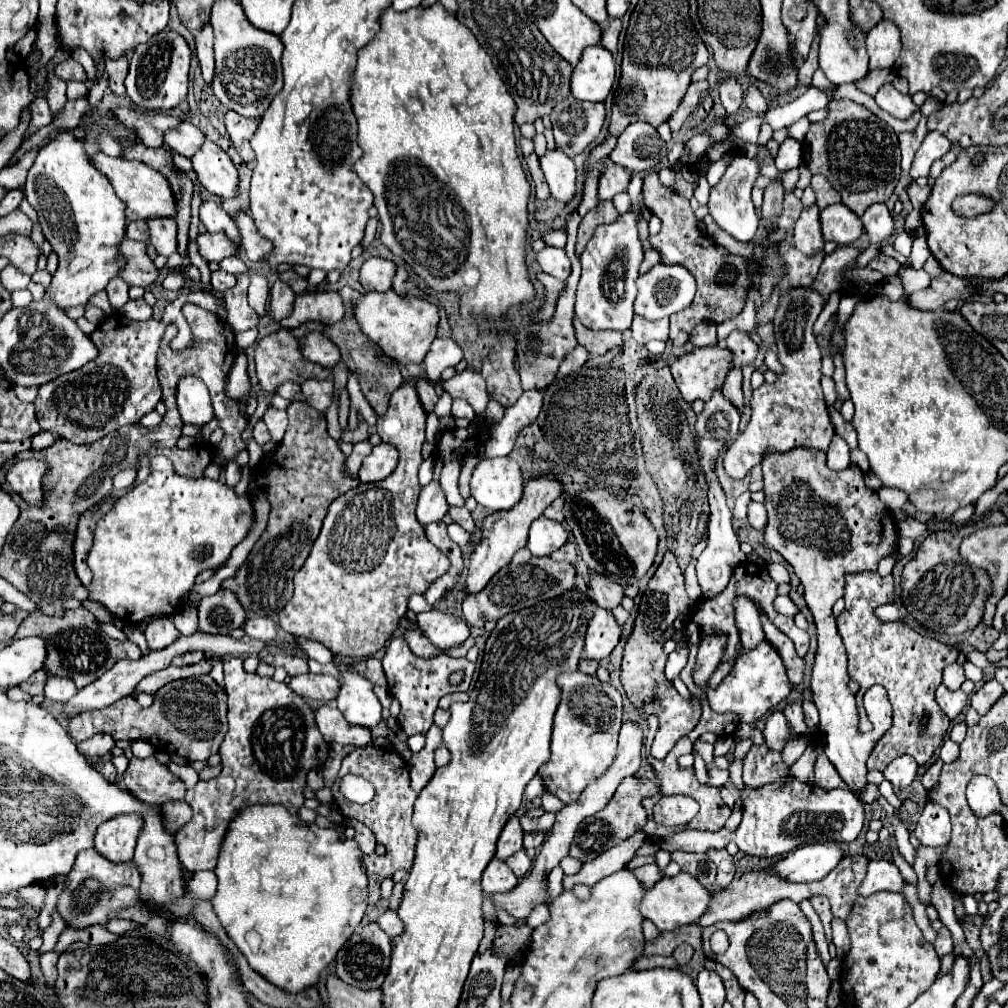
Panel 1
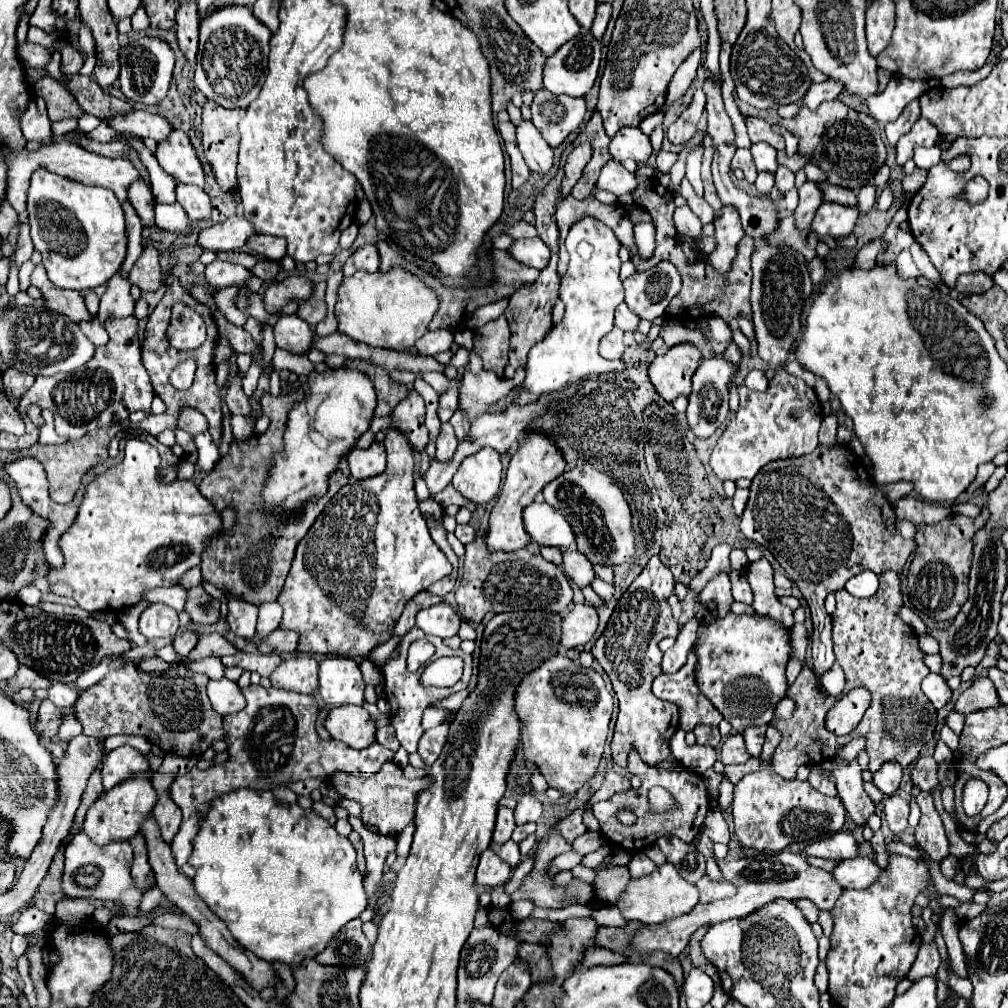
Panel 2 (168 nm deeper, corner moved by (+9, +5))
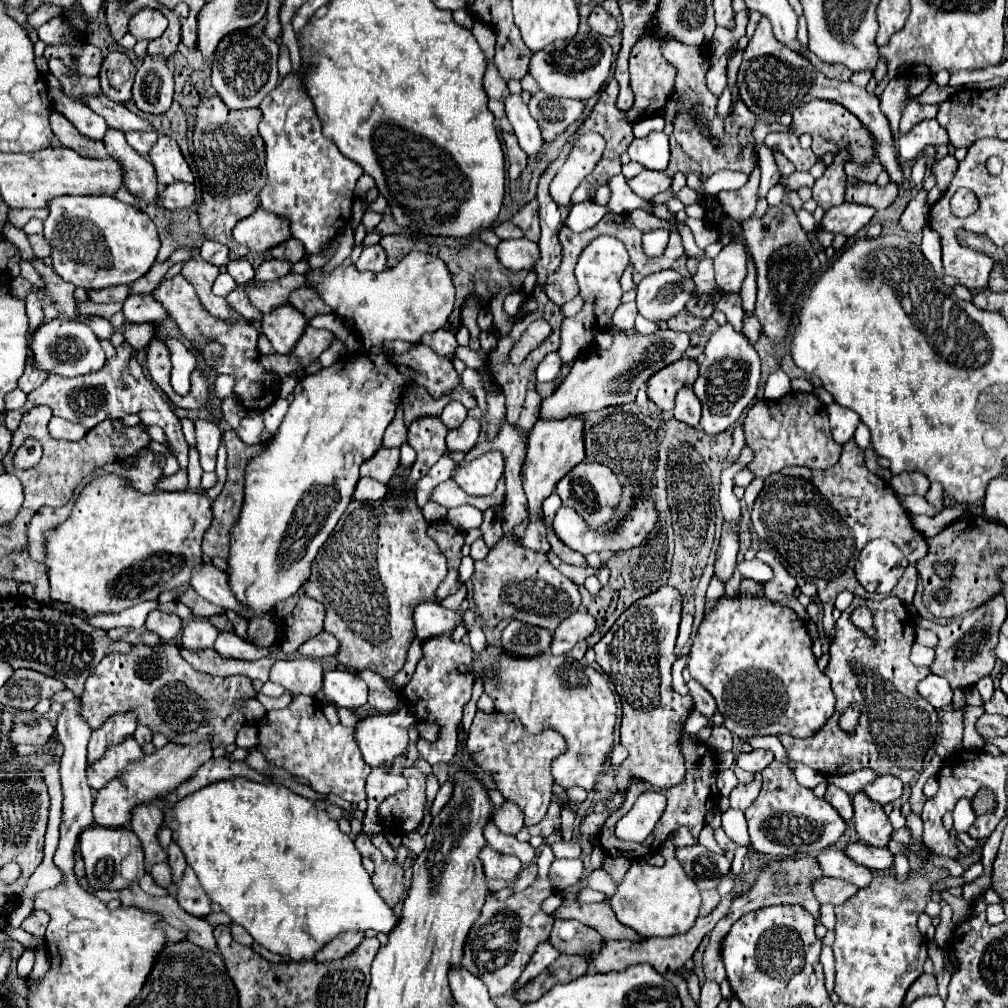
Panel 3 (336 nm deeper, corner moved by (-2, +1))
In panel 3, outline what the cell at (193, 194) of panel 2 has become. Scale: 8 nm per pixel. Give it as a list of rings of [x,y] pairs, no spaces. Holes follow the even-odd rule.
[[[188,182],[170,184],[158,196],[160,196],[158,204],[162,204],[168,210],[190,208],[196,204],[196,188],[194,188],[194,184],[188,184]]]

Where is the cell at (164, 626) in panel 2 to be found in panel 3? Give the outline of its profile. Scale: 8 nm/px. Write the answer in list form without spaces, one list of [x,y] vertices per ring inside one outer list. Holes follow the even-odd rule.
[[[152,610],[144,624],[150,632],[158,634],[164,642],[172,642],[182,632],[182,620],[176,614],[168,614],[162,610]]]

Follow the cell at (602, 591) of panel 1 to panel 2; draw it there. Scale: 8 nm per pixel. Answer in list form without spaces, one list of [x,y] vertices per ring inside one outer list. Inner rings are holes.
[[[561,550],[561,554],[563,554],[565,574],[579,586],[591,584],[595,574],[593,574],[593,568],[591,568],[591,562],[587,560],[587,556],[579,550]]]

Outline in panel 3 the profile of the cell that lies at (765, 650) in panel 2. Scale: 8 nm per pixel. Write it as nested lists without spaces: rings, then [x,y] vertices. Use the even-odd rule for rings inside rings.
[[[740,594],[734,600],[728,596],[718,600],[712,610],[706,612],[704,622],[698,628],[690,648],[688,670],[692,678],[698,680],[714,696],[718,712],[724,716],[726,728],[740,738],[766,734],[790,734],[796,738],[808,738],[834,712],[836,700],[830,690],[830,680],[816,666],[812,640],[804,620],[800,620],[788,606],[774,604],[764,596]]]

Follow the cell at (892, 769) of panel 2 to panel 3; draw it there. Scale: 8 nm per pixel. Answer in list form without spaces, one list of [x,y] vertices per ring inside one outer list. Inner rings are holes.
[[[880,776],[876,778],[874,784],[866,786],[866,794],[878,802],[878,804],[888,804],[888,802],[896,802],[900,796],[902,796],[902,790],[904,790],[904,784],[900,778],[894,778],[894,776]]]

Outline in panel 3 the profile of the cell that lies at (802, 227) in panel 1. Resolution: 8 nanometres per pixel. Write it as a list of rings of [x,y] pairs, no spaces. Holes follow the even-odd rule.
[[[844,152],[836,154],[836,160],[832,162],[832,166],[828,166],[824,176],[818,178],[812,186],[812,198],[824,210],[830,210],[832,206],[844,202],[844,190],[846,190],[844,162],[848,162],[848,154]]]

